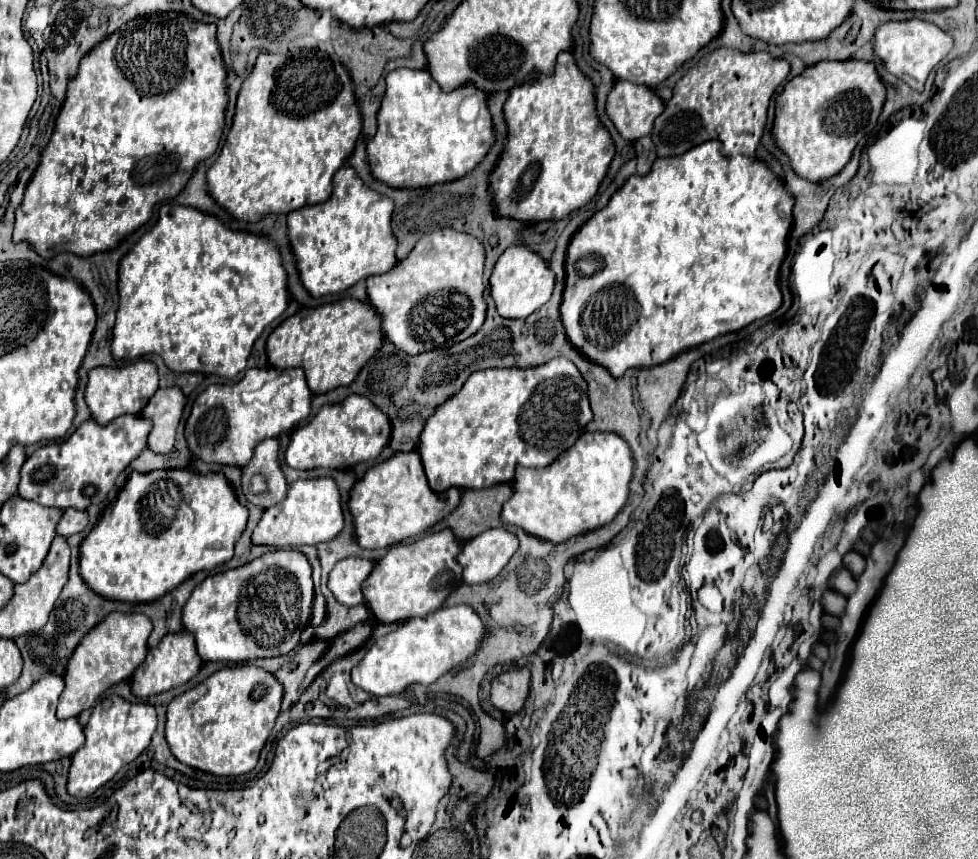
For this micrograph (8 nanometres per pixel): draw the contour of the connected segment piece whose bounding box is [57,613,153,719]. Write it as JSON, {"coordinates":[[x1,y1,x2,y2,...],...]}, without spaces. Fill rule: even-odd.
{"coordinates":[[111,613,101,623,97,623,83,643,75,649,75,655,71,655,67,671,65,671,65,691,59,697,57,715,61,719,77,717,81,711,89,709,95,699,109,689,115,683,127,681,133,671,143,663,147,657,147,639,153,631,153,625,147,615,141,613]]}

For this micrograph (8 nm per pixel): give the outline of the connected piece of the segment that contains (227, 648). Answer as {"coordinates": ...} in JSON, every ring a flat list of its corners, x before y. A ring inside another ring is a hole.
{"coordinates":[[269,551,247,565,217,573,199,583,183,607,183,625,195,635,203,661,251,661,259,657,289,655,311,621,313,579,309,559,299,551]]}

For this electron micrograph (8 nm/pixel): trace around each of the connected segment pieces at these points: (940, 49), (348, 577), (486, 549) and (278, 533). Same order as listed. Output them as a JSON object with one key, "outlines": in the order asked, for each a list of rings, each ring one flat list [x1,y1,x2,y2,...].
{"outlines":[[[919,19,887,21,879,25,873,39,873,49,875,49,875,55,879,55,879,59,885,63,887,71,903,79,911,89,923,91,927,75,953,49,953,37,929,21,919,21]],[[347,557,335,565,335,569,329,573,329,589,335,593,335,597,353,607,365,603,361,583,371,575,373,563,359,557]],[[489,529,463,545,459,563,469,585,495,579,519,549,519,541,505,529]],[[307,479,289,485,287,499,271,509,267,509,253,531,255,545,273,547,295,547,295,545,317,545,321,541,331,541,343,531,343,511,341,495,335,479]]]}

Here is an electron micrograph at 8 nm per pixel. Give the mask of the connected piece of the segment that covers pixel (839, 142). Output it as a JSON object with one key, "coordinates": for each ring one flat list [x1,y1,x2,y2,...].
{"coordinates":[[823,61,791,79,775,99,773,135,787,153,797,175,819,181,837,175,851,159,859,139,867,135,881,115,887,89,871,61]]}

